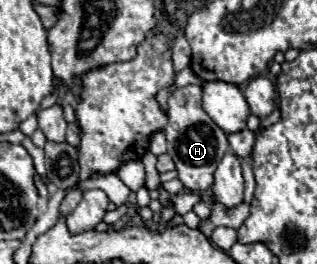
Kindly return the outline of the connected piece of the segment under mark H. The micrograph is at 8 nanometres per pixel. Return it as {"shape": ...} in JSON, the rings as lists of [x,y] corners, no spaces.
{"shape":[[[188,85],[176,89],[168,99],[168,125],[164,129],[168,145],[166,153],[176,165],[178,179],[192,193],[210,191],[214,185],[216,165],[222,161],[228,151],[226,133],[204,113],[202,109],[202,89],[198,85]]]}

